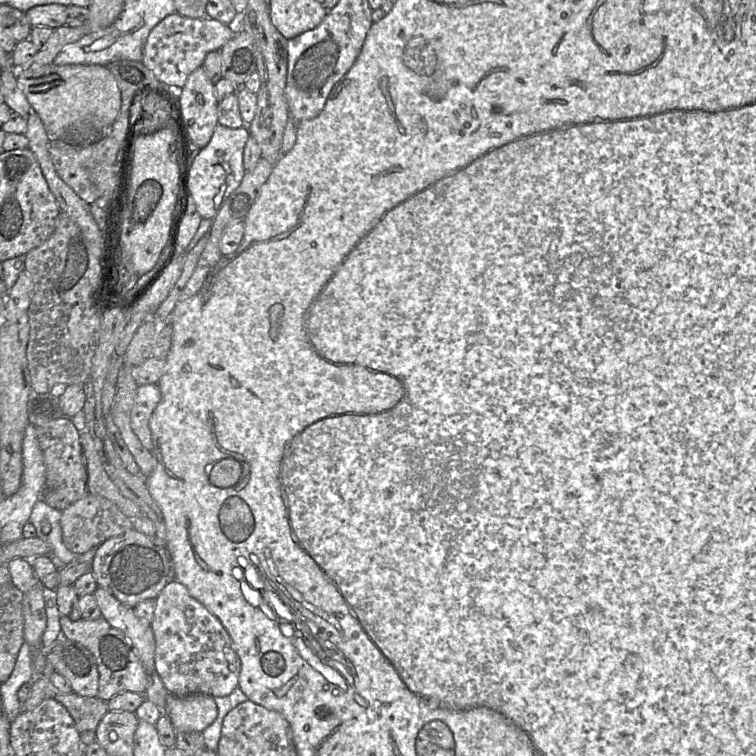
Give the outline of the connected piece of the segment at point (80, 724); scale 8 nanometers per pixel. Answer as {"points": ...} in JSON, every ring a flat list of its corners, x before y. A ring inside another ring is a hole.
{"points":[[58,692,55,693,54,699,67,709,80,733,95,731,109,710,107,701,99,697,80,696,74,692,68,694]]}

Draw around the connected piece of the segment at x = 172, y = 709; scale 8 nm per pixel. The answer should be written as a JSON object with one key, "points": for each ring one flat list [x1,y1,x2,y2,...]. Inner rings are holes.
{"points":[[168,695,163,714,169,716,176,736,176,731,203,732,217,718,218,708,209,695]]}

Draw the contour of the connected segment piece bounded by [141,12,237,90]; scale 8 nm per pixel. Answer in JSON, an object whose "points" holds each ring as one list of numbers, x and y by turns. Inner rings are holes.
{"points":[[174,12,158,23,150,32,143,48,141,62,151,70,162,85,181,90,190,74,203,66,208,53,221,50,237,34,236,29,208,17,193,19]]}

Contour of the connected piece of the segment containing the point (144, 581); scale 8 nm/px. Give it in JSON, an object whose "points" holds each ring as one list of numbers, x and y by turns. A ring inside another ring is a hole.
{"points":[[135,529,107,539,98,546,91,564,91,571,101,587,127,607,139,602,156,599,174,578,174,567,166,547,156,537,147,536]]}

